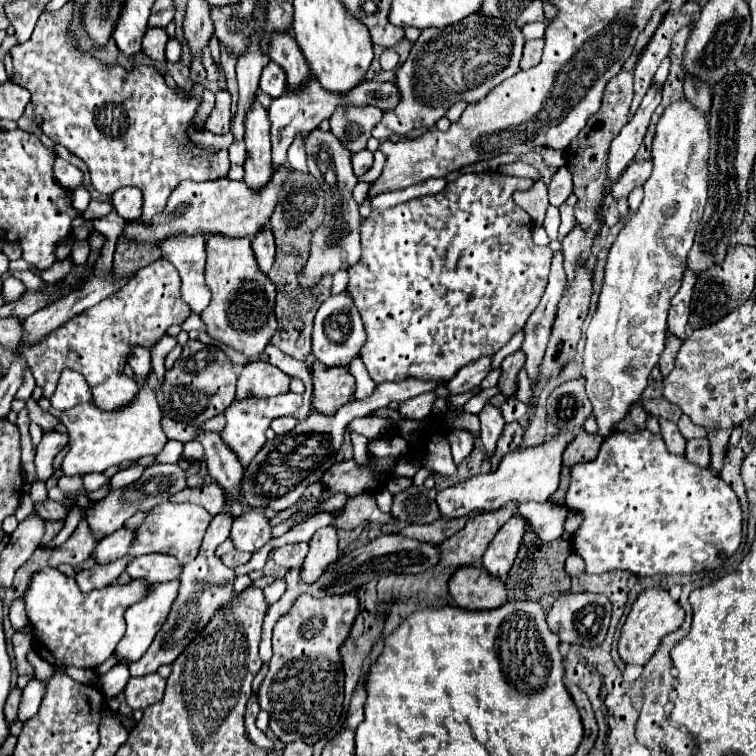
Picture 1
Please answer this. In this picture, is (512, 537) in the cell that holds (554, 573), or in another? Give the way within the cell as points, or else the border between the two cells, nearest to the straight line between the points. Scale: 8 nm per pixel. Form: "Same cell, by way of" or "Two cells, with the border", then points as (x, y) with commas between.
Two cells, with the border (505, 582), (508, 573), (510, 572), (510, 569), (512, 568), (514, 561), (516, 560), (521, 544), (523, 543), (523, 536), (527, 522)

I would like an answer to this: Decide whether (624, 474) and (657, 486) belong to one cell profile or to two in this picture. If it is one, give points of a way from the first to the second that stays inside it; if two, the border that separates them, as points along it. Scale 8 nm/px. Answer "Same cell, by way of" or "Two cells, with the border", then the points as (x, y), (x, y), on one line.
Same cell, by way of (641, 478)

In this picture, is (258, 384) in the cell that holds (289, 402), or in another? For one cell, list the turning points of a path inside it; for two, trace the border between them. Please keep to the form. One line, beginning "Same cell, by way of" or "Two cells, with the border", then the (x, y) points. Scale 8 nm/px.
Two cells, with the border (235, 400), (243, 401), (247, 398), (275, 397), (290, 392)

